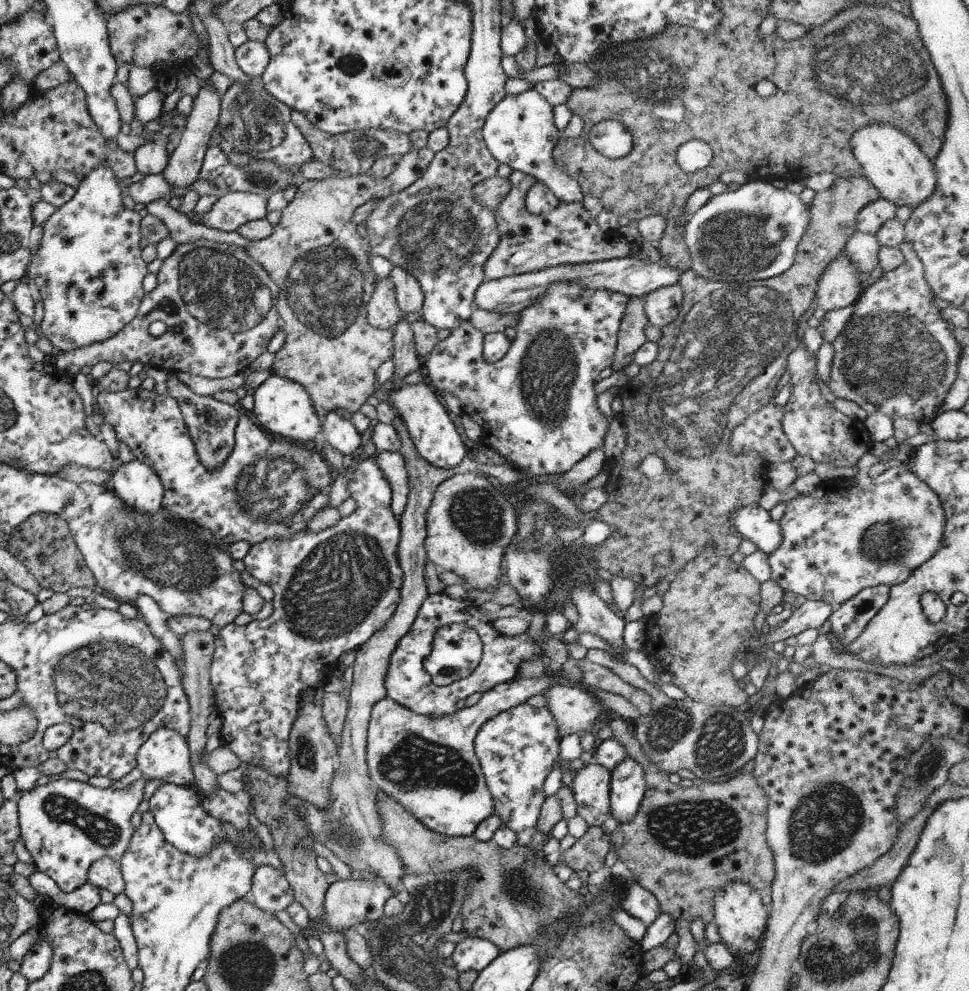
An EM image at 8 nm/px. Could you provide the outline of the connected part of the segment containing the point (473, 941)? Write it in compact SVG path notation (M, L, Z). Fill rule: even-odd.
M467 936L455 944L455 949L450 957L457 973L465 970L473 970L479 973L498 954L497 946L491 944L489 940L477 936Z

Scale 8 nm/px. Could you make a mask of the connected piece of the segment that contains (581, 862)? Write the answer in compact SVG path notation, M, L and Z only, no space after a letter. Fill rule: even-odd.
M588 827L587 830L585 830L585 834L583 834L581 838L577 838L571 848L559 852L556 867L561 864L561 866L570 868L573 874L574 872L587 872L590 875L605 866L605 854L609 852L609 848L610 838L601 832L601 828Z

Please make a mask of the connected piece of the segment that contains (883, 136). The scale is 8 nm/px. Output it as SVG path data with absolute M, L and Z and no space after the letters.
M875 122L865 128L857 128L849 138L849 150L857 160L864 178L879 192L880 199L893 202L895 207L905 205L913 209L919 202L927 200L935 188L932 160L895 126Z

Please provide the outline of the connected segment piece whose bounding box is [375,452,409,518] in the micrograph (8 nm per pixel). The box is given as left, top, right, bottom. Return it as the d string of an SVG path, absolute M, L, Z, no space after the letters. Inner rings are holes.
M378 452L376 453L375 464L389 484L390 505L394 507L395 516L398 518L401 512L405 510L407 492L409 492L403 456L399 452Z

